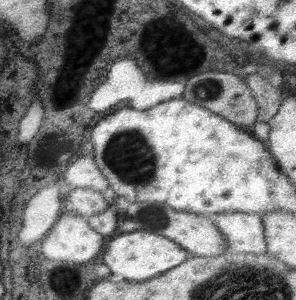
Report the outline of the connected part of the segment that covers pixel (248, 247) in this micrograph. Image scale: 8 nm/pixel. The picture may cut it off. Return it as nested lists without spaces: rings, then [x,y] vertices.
[[[222,213],[210,216],[227,240],[228,253],[267,253],[262,216]]]

